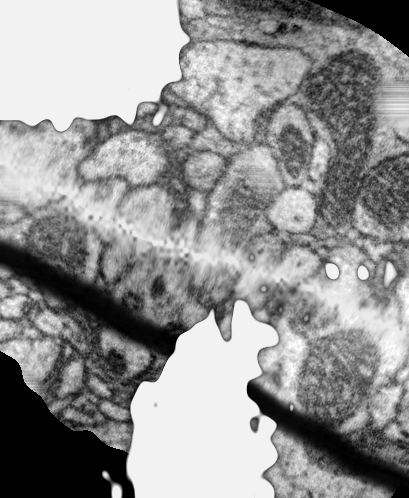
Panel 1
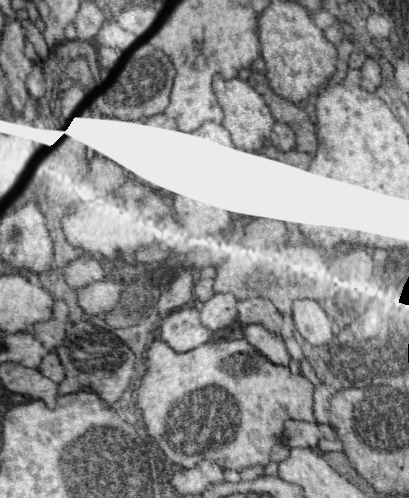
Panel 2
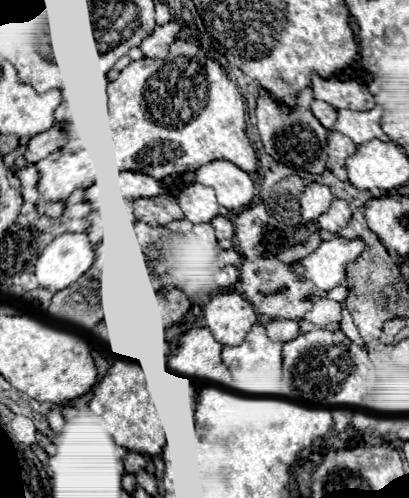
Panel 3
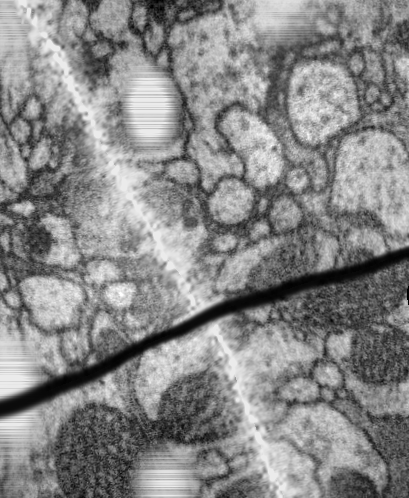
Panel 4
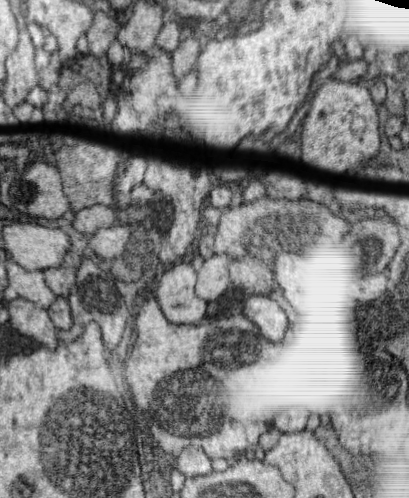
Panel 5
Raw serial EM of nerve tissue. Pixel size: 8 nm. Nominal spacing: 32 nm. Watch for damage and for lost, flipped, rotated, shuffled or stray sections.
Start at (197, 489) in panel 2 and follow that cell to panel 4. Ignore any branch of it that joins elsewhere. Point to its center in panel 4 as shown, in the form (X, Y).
(211, 465)

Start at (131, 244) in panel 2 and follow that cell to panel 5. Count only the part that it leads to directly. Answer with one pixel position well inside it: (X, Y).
(132, 172)

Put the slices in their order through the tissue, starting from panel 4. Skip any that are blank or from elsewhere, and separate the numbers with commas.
4, 5, 1, 3, 2

